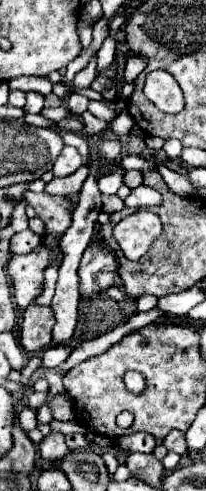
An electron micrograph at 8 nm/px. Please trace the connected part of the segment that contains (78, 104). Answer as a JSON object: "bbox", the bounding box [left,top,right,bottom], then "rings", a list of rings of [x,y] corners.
{"bbox":[66,93,88,117],"rings":[[[72,93],[70,97],[68,97],[68,101],[66,101],[66,105],[68,105],[68,109],[76,115],[76,117],[80,117],[86,109],[88,109],[88,97],[84,97],[84,95],[80,95],[80,93]]]}

